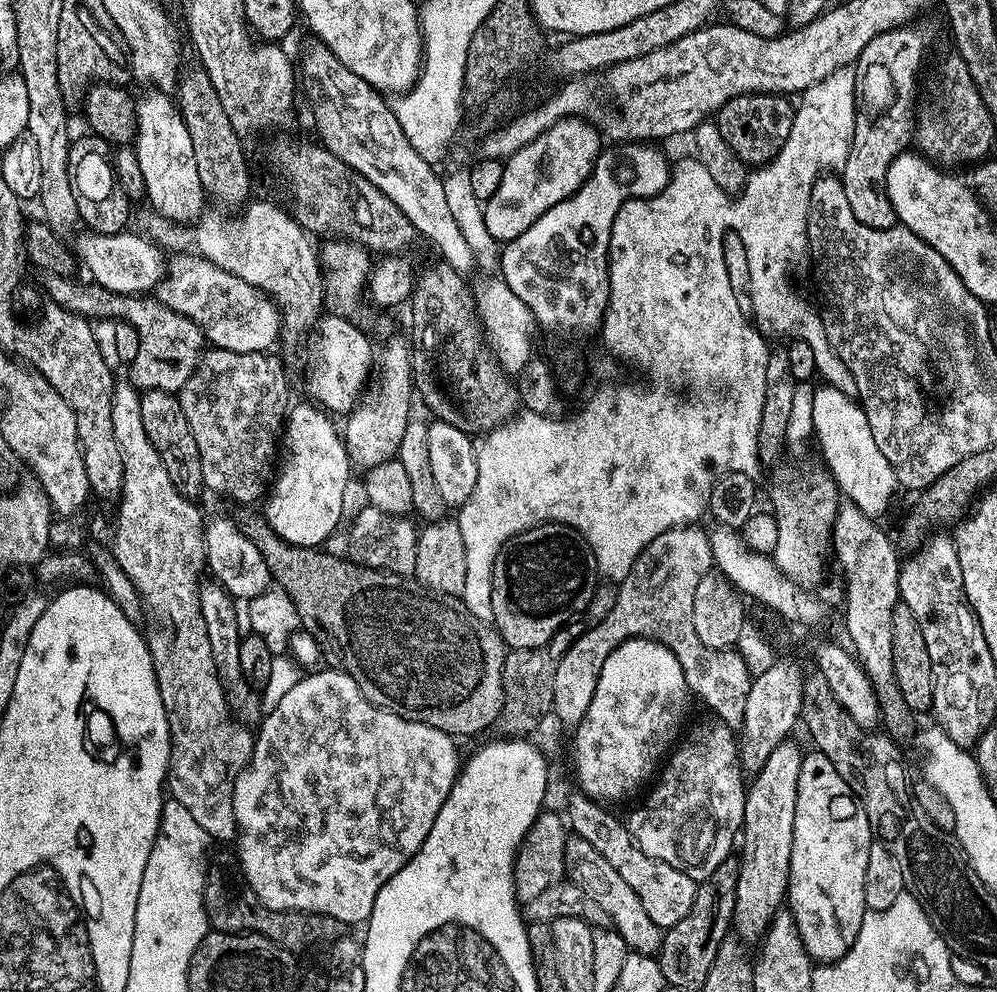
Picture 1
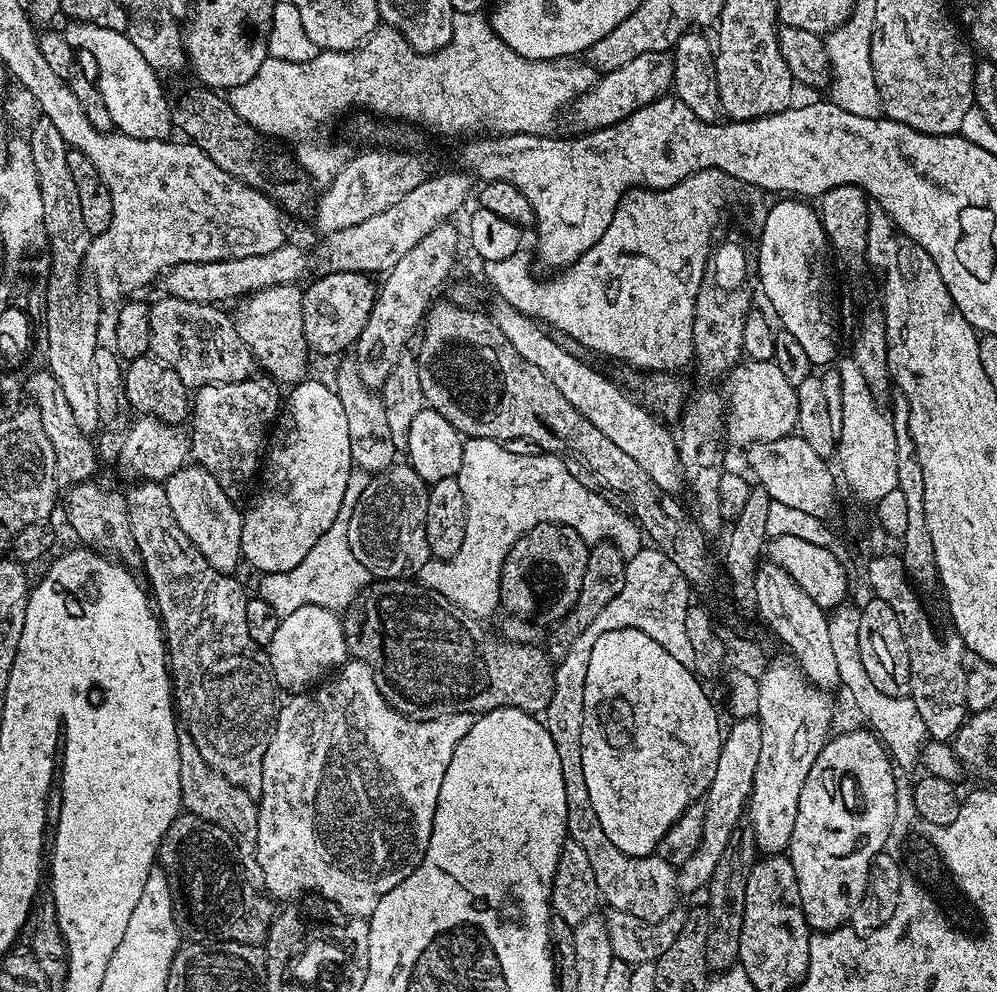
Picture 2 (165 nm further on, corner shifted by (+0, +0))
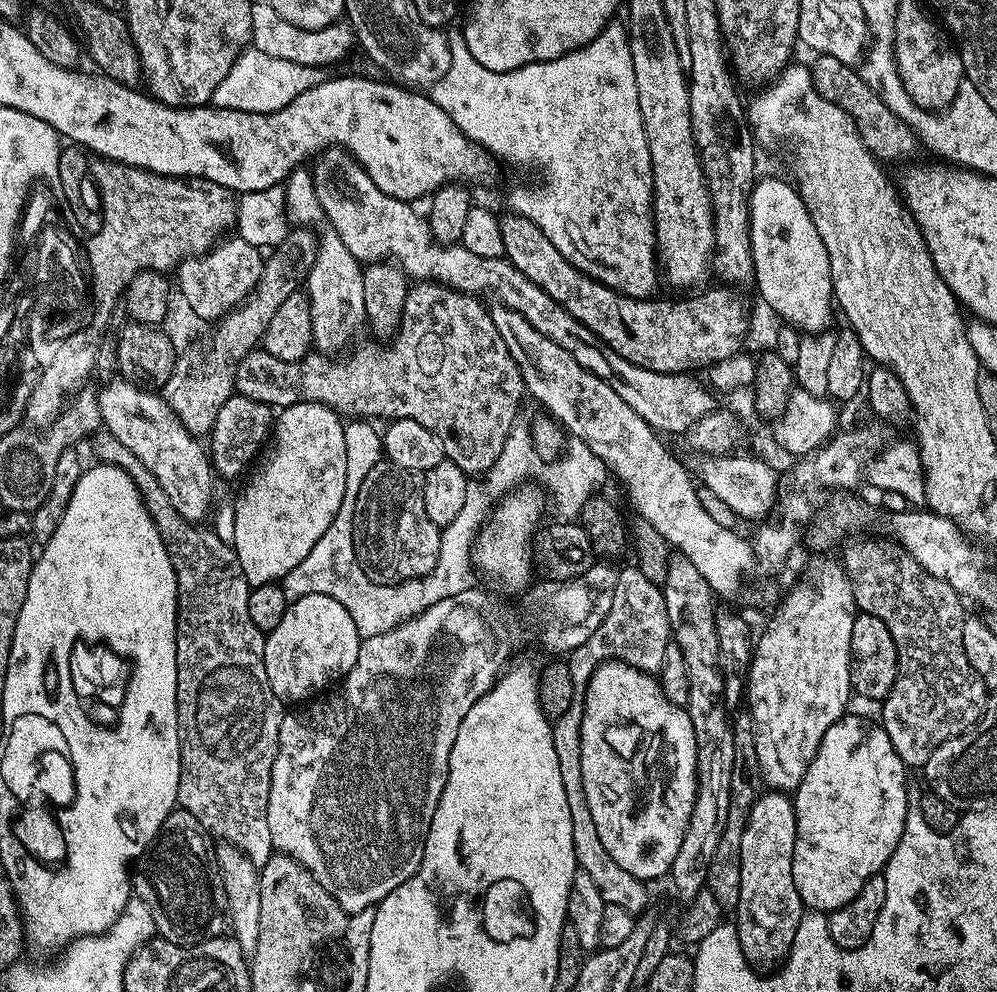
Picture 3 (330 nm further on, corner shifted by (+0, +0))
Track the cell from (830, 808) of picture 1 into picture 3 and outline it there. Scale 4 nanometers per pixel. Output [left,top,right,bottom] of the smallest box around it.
[792,716,910,914]

